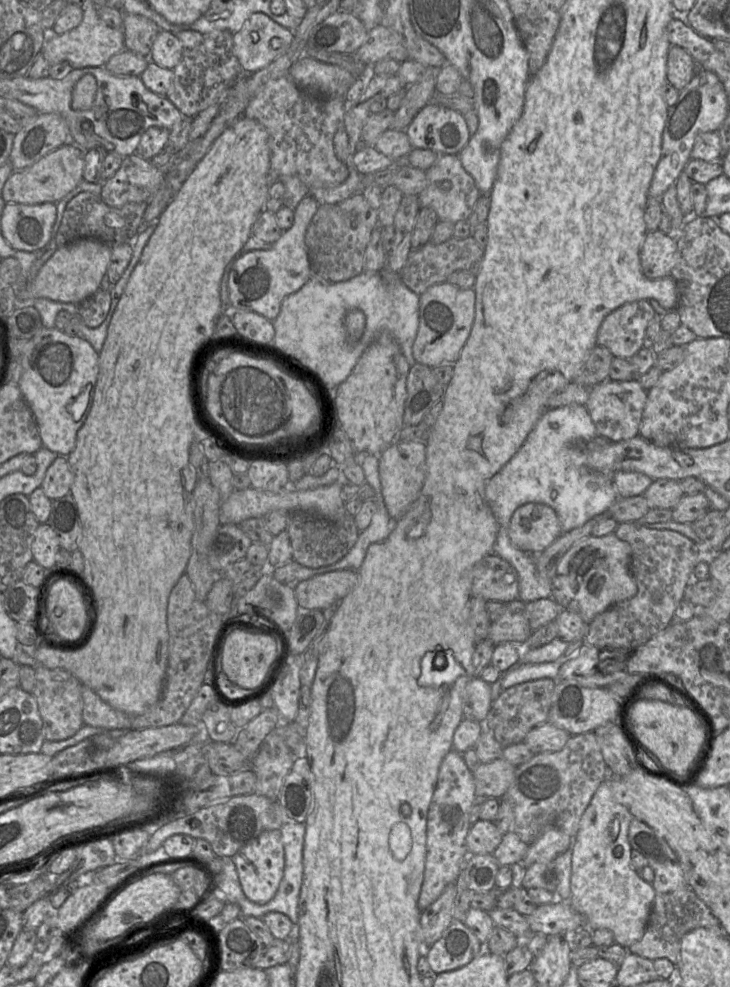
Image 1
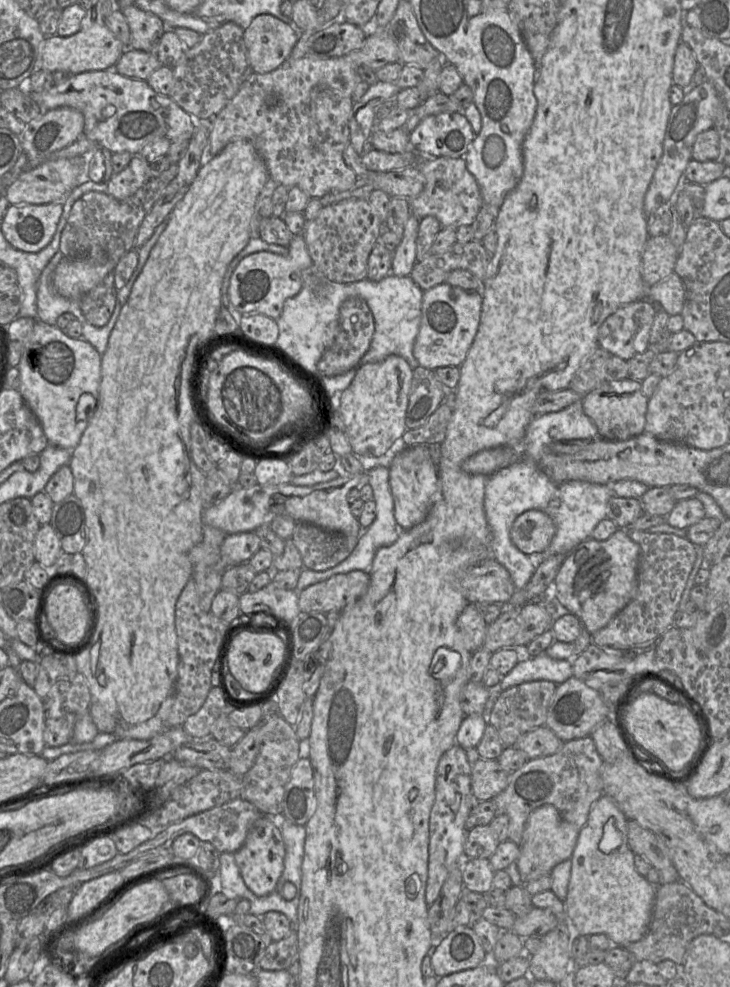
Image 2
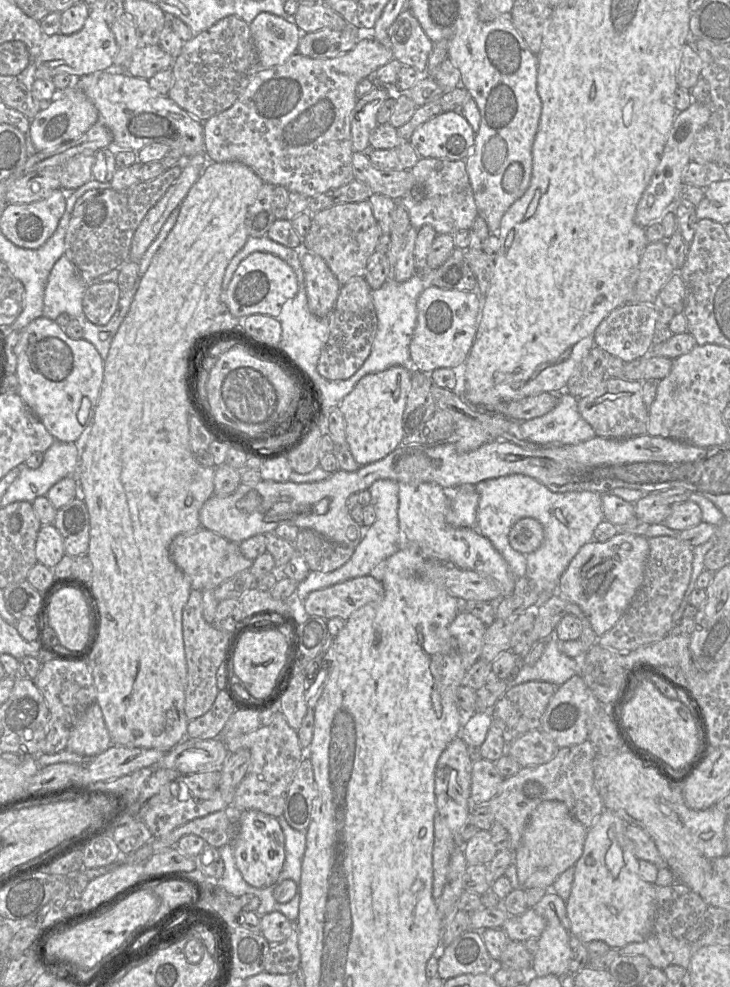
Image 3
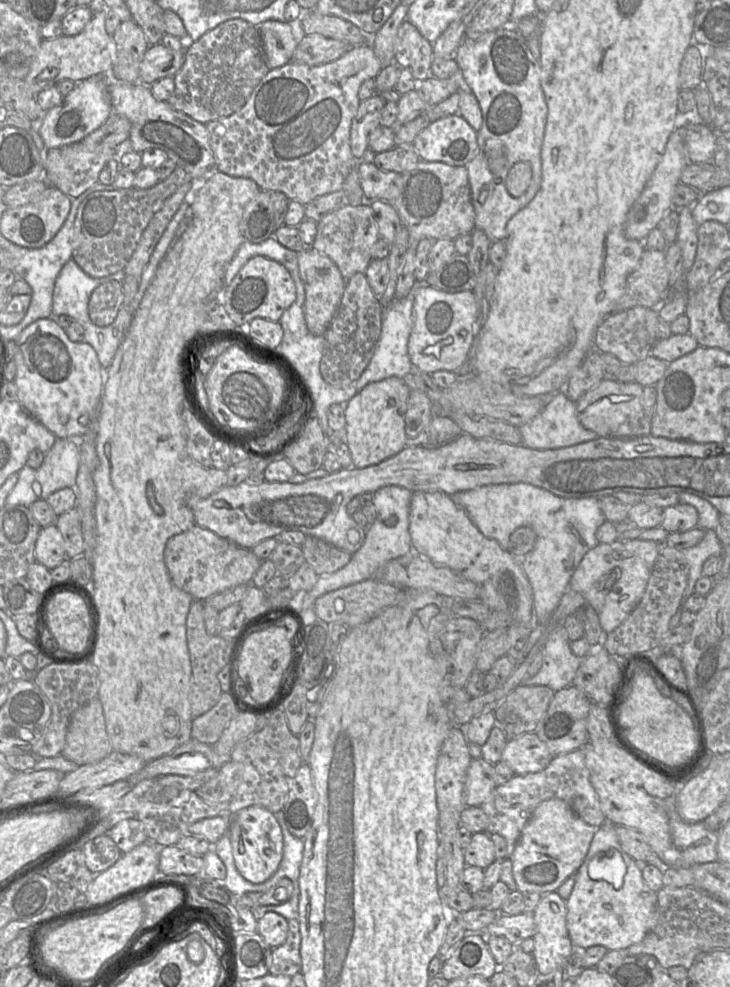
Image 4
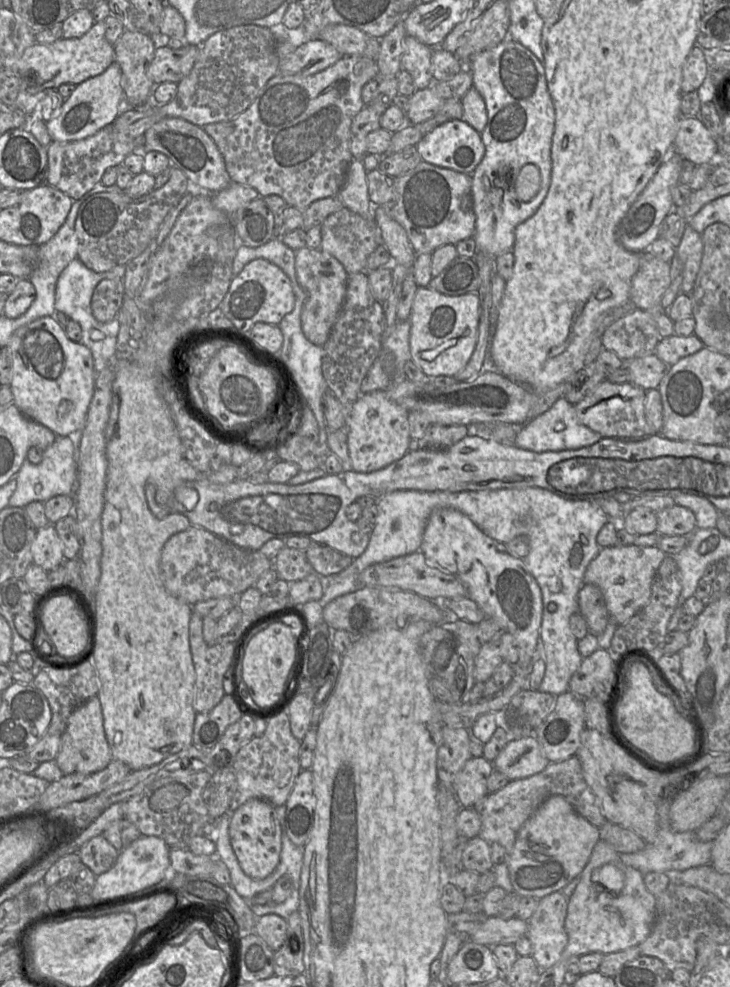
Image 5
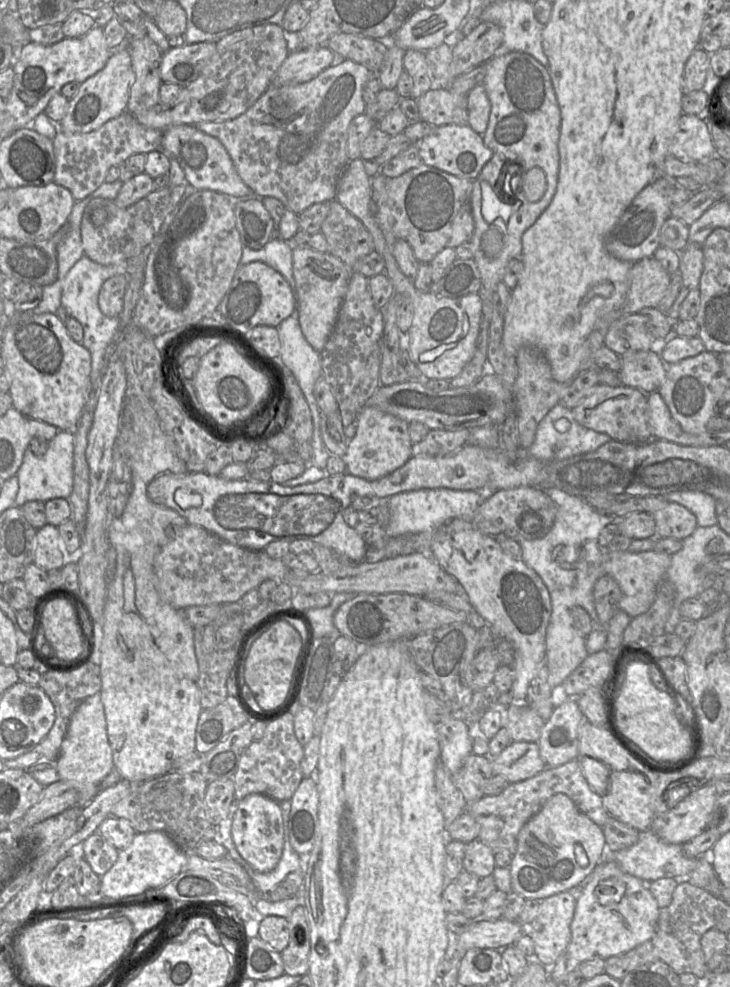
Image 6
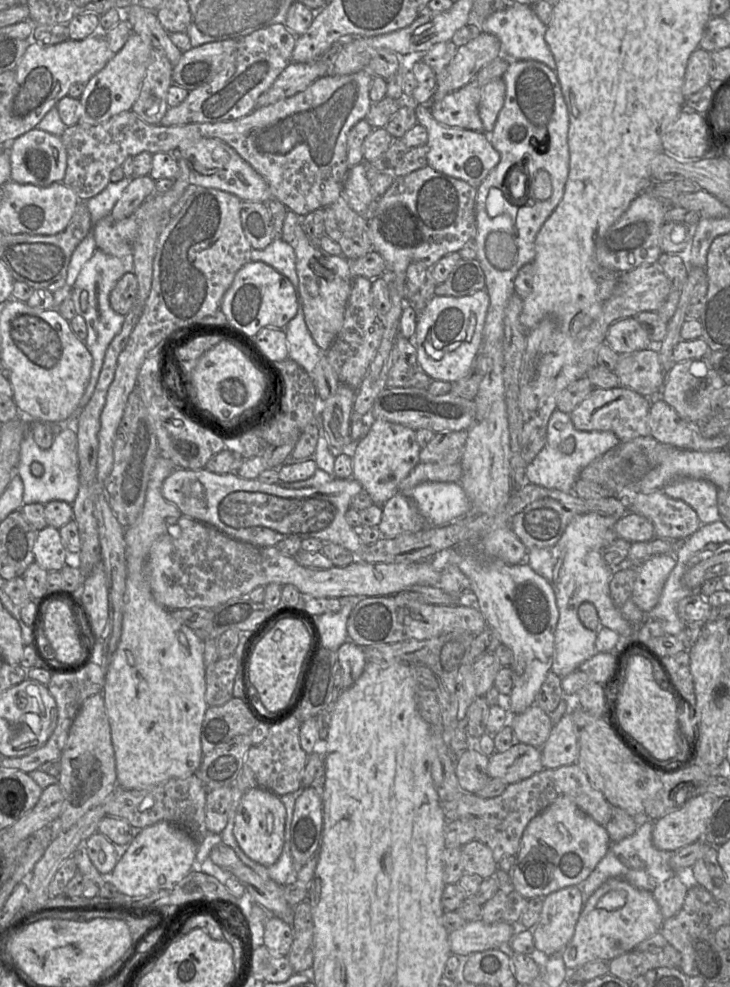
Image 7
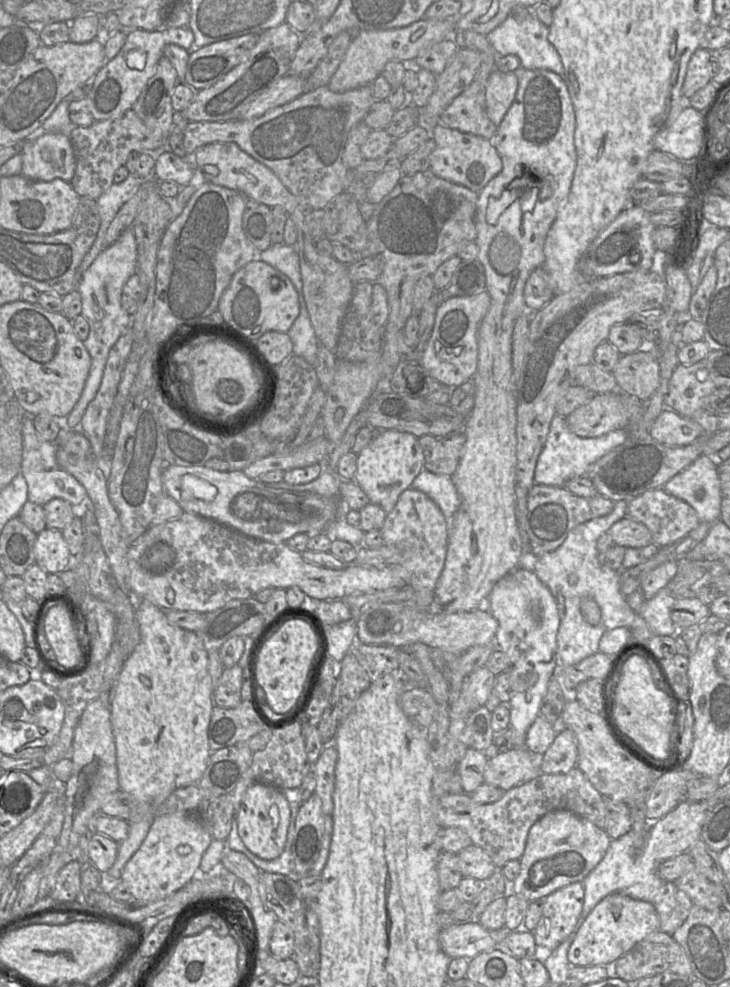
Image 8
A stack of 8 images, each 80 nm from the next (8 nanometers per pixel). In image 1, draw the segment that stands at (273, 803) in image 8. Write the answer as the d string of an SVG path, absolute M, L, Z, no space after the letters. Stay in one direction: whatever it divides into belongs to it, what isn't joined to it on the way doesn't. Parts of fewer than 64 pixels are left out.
M266 830L249 840L233 857L242 890L256 904L269 902L276 894L284 875L284 846L280 830Z

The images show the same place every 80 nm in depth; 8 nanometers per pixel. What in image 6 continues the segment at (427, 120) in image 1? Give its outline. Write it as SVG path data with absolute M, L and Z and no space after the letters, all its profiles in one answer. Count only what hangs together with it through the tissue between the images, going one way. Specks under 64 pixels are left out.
M447 124L433 127L432 131L418 143L419 153L424 164L435 167L457 177L474 181L493 152L469 125Z

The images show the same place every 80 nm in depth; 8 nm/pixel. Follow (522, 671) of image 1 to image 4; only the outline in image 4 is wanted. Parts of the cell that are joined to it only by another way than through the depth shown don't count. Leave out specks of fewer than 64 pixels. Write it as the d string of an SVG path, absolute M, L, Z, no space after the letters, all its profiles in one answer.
M563 626L553 629L542 648L541 669L521 685L548 686L557 692L573 684L582 659L572 652L570 642Z

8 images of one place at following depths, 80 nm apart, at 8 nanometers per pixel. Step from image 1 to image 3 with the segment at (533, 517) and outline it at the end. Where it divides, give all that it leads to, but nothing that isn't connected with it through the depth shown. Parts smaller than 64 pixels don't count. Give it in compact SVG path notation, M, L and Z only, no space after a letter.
M531 517L518 520L509 532L512 548L524 555L536 551L544 540L544 529L541 523Z

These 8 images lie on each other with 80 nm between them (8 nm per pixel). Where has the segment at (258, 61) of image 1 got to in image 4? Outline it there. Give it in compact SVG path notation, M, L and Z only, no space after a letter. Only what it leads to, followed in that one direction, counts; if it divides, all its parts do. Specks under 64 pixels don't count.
M267 20L257 27L267 66L274 69L291 62L298 46L291 25L285 21Z

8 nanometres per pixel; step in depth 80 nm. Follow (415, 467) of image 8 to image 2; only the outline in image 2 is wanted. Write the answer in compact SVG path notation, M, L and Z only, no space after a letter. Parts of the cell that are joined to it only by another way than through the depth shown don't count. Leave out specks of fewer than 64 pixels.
M390 355L376 363L360 366L351 384L340 394L336 409L346 426L355 456L379 457L401 442L407 430L405 416L413 369L398 355Z

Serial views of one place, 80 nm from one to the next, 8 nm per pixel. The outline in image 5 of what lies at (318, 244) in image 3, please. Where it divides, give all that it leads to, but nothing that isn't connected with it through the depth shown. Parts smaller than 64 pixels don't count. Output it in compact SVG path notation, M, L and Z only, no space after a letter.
M343 207L329 215L320 228L322 237L320 250L335 257L344 266L349 276L366 270L367 259L380 241L380 230L375 220L367 220Z

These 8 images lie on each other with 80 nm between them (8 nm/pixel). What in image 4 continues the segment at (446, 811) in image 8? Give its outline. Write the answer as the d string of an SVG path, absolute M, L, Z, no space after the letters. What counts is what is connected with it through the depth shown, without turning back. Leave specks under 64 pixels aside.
M581 748L554 756L550 764L540 772L514 775L507 783L496 787L490 797L480 806L487 815L486 833L499 834L505 838L510 858L534 810L541 802L551 798L565 801L577 816L591 826L599 828L607 822L590 780L584 749Z

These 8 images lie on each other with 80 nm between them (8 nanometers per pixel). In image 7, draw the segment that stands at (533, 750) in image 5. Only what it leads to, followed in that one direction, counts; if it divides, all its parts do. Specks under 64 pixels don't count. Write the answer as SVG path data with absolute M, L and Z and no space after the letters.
M515 742L505 752L495 752L490 756L488 775L499 778L508 785L513 784L544 769L541 749L534 746Z

